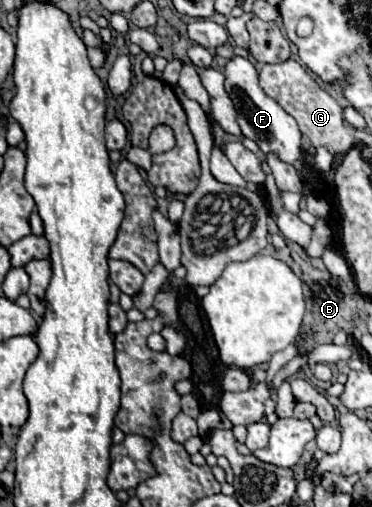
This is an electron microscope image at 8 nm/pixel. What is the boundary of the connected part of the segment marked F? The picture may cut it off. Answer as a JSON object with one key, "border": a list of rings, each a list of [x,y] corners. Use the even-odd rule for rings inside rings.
{"border":[[[234,55],[224,65],[222,73],[226,77],[226,81],[224,81],[226,93],[230,93],[230,99],[236,105],[238,125],[242,129],[242,135],[256,141],[264,153],[274,151],[282,161],[292,163],[300,171],[304,167],[304,159],[302,159],[302,151],[300,151],[300,129],[298,129],[296,121],[274,99],[264,95],[264,91],[258,85],[258,73],[256,73],[254,65],[248,59]]]}

